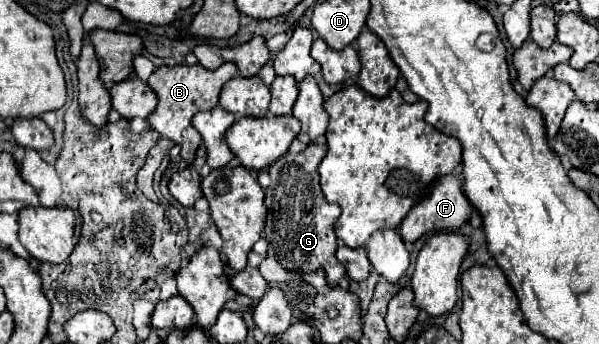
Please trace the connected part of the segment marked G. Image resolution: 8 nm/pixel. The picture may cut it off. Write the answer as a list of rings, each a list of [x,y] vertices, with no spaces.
[[[319,143],[307,145],[305,151],[297,155],[283,155],[269,167],[271,185],[265,189],[267,205],[267,223],[265,239],[269,241],[267,253],[277,259],[277,263],[289,271],[317,271],[323,269],[327,283],[337,287],[345,277],[345,267],[337,261],[337,237],[333,223],[341,215],[341,209],[333,203],[327,203],[321,187],[317,167],[325,157],[327,147]]]

